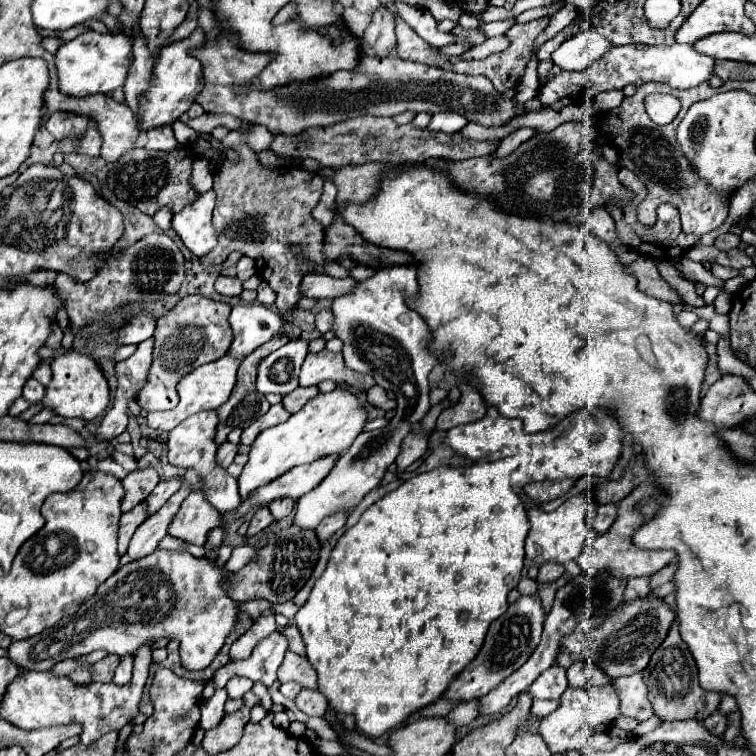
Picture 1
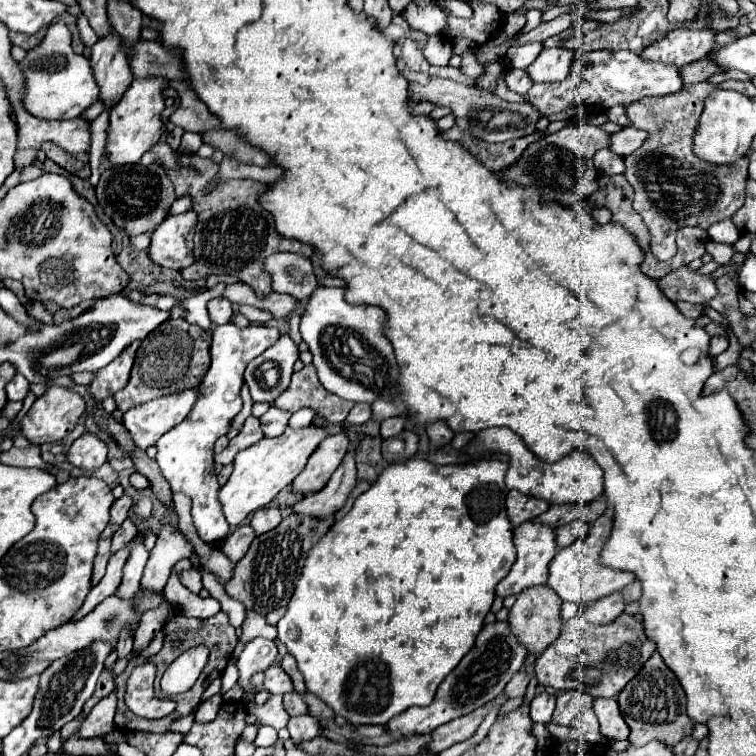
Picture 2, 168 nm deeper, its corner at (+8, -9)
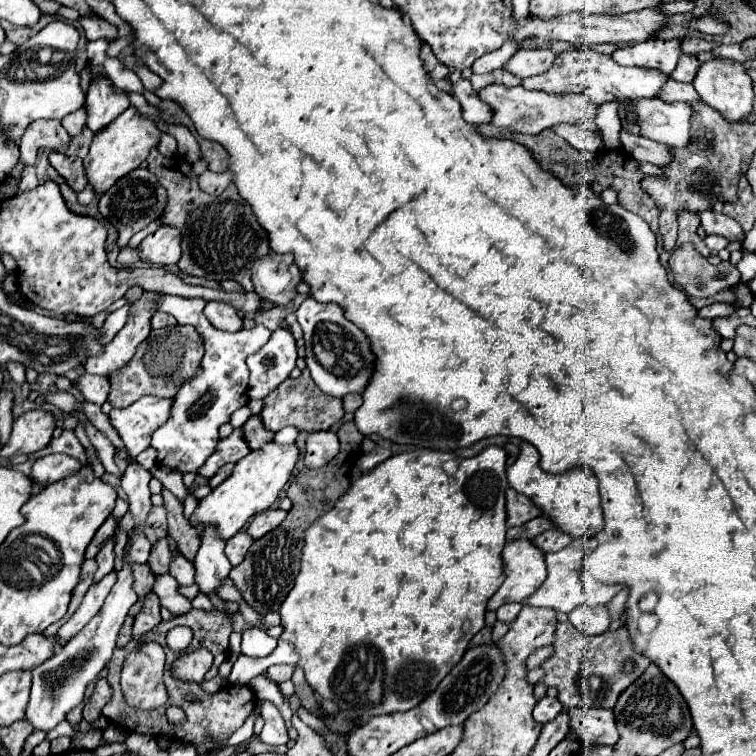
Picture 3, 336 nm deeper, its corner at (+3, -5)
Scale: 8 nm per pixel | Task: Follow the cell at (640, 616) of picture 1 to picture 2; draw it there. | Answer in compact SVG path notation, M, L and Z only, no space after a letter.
M619 615L611 625L591 625L579 617L563 621L557 641L537 659L537 685L553 687L555 691L579 691L591 697L615 697L643 667L655 651L653 641L643 633L643 625L631 615Z

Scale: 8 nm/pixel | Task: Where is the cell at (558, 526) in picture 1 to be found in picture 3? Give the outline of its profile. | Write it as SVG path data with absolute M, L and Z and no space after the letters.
M508 541L502 557L506 565L506 581L488 601L488 609L494 611L508 601L526 601L546 579L544 553L532 541Z

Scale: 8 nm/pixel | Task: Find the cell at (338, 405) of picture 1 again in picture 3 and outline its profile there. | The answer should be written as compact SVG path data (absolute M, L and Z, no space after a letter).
M268 441L260 449L250 451L246 457L242 457L236 463L232 475L220 487L212 489L212 493L208 497L200 499L196 511L190 517L190 523L192 525L214 523L218 527L220 535L224 539L230 539L234 533L238 533L246 525L246 521L252 515L268 509L278 499L280 491L286 487L286 483L292 477L298 457L300 457L300 451L298 451L296 443L280 445L280 443Z

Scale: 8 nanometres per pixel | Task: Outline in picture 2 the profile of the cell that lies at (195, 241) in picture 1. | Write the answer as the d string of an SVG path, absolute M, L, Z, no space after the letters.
M193 211L167 217L151 235L149 259L161 267L189 267L193 263L195 223Z

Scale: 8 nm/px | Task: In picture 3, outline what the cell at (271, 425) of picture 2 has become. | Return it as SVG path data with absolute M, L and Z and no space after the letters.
M252 415L244 425L244 437L248 437L248 445L250 449L260 449L260 445L264 445L266 441L272 441L274 439L274 431L266 429L264 427L264 421L260 415Z

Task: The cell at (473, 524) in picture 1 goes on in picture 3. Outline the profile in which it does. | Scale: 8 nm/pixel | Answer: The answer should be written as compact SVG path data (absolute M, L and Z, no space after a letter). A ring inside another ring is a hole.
M486 447L476 457L456 457L454 453L446 451L434 451L434 449L416 449L392 455L384 463L376 465L372 471L364 473L360 479L356 479L348 493L334 505L334 509L328 511L328 515L320 517L320 521L312 523L308 529L304 541L304 553L302 553L302 567L296 577L296 583L288 597L284 599L280 607L282 627L284 633L278 639L278 647L274 653L270 653L264 659L248 659L246 655L240 655L236 663L232 665L232 673L228 677L234 685L248 685L248 681L260 673L264 673L274 663L290 663L300 665L306 673L308 685L322 697L334 701L342 711L350 711L358 715L362 721L368 721L374 715L384 713L396 713L396 711L408 711L414 709L424 697L428 697L438 683L450 673L452 665L456 665L462 655L466 653L470 639L484 627L484 615L486 615L486 603L494 595L494 591L502 585L506 579L504 573L504 559L502 549L506 545L506 461L508 453L502 447ZM448 461L456 461L456 471L448 469Z

